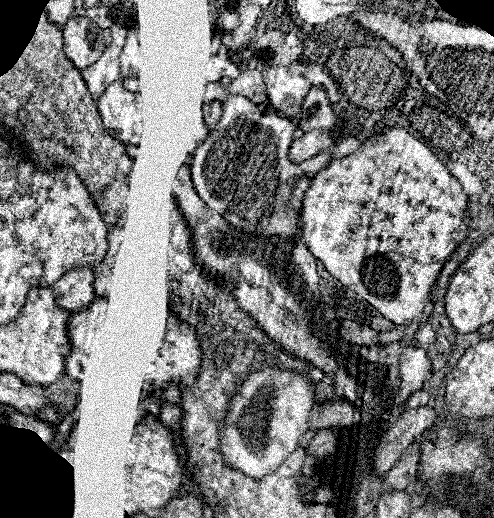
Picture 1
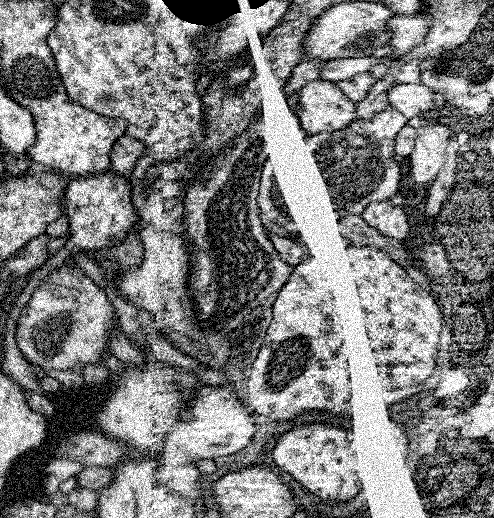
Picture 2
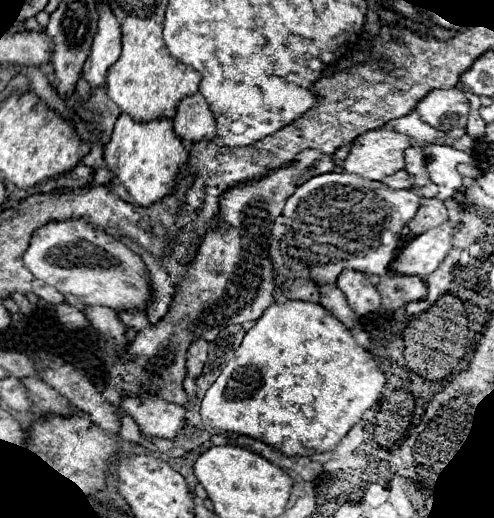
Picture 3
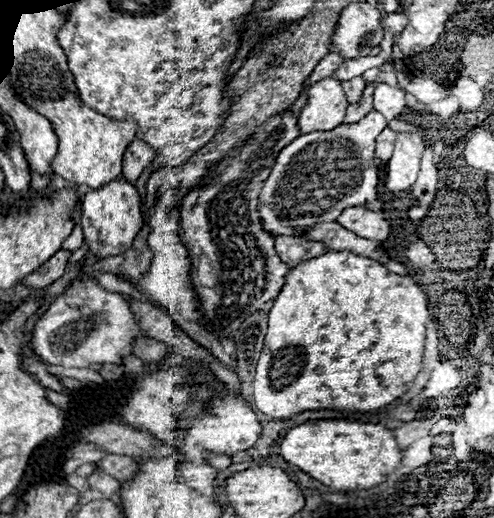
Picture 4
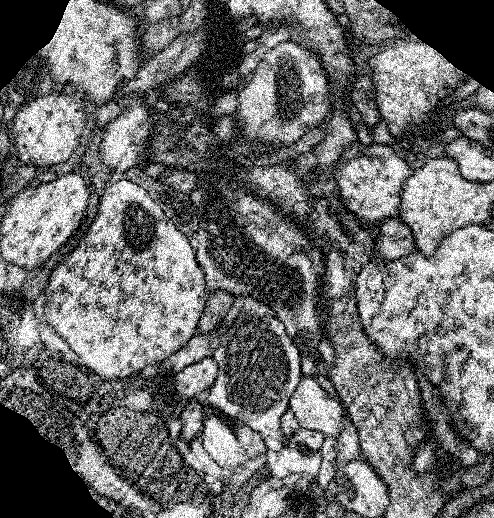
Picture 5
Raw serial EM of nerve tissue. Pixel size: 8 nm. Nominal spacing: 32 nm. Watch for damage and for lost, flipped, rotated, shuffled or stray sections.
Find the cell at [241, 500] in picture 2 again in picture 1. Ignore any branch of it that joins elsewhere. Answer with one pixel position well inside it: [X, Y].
[493, 370]

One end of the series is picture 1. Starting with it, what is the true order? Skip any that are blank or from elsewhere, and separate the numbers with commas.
1, 3, 5, 4, 2

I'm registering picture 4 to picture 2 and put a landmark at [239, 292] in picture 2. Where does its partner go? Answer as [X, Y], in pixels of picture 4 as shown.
[240, 291]

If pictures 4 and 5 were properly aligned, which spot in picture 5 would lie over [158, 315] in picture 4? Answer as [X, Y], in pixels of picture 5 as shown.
[258, 155]

